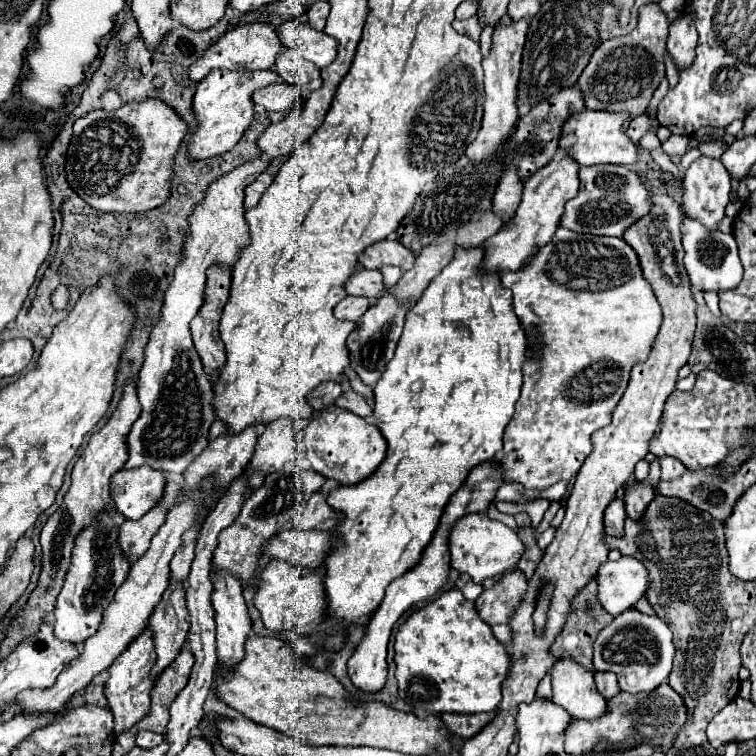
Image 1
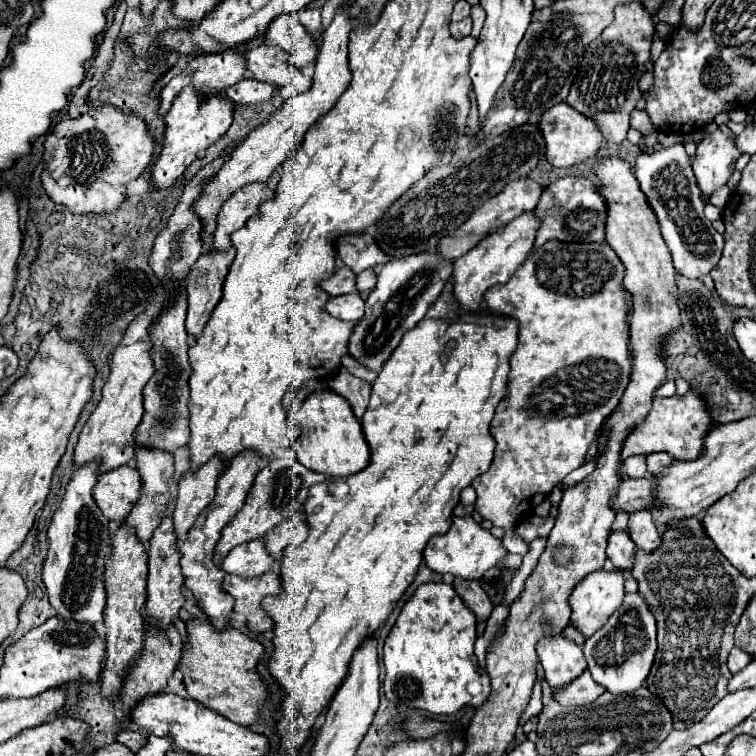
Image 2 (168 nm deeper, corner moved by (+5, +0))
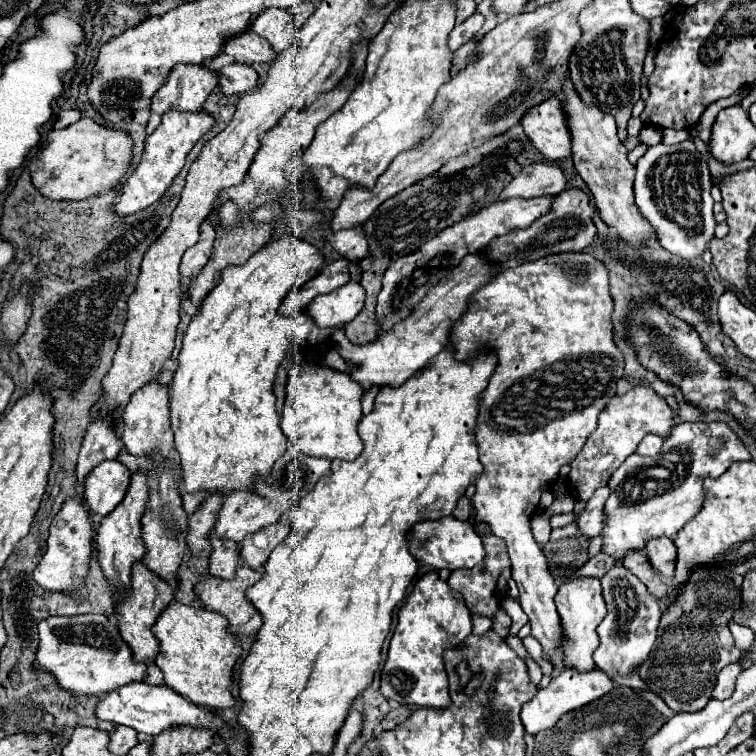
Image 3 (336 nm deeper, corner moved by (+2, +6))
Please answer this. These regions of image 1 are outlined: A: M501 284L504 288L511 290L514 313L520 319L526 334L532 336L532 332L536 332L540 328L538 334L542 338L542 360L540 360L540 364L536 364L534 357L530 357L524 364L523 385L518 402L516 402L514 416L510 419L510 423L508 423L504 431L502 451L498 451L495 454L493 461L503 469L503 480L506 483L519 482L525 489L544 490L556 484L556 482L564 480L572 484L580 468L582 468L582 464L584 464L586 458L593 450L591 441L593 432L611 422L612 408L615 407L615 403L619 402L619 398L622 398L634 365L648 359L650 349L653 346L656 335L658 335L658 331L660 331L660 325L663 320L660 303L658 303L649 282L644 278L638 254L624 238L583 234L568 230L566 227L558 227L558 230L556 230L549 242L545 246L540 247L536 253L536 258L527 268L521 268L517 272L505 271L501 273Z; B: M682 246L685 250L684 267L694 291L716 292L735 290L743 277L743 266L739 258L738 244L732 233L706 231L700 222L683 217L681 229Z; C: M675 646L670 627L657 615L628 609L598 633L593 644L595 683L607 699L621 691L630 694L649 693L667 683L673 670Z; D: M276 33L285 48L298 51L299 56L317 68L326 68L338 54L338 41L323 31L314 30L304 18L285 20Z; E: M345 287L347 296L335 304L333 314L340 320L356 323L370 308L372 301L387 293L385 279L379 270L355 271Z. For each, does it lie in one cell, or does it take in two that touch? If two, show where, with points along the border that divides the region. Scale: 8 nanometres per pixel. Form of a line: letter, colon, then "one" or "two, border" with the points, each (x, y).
A: one
B: one
C: two, border (597, 671), (611, 671), (617, 677), (621, 690)
D: one
E: two, border (347, 295), (362, 295), (372, 300)

